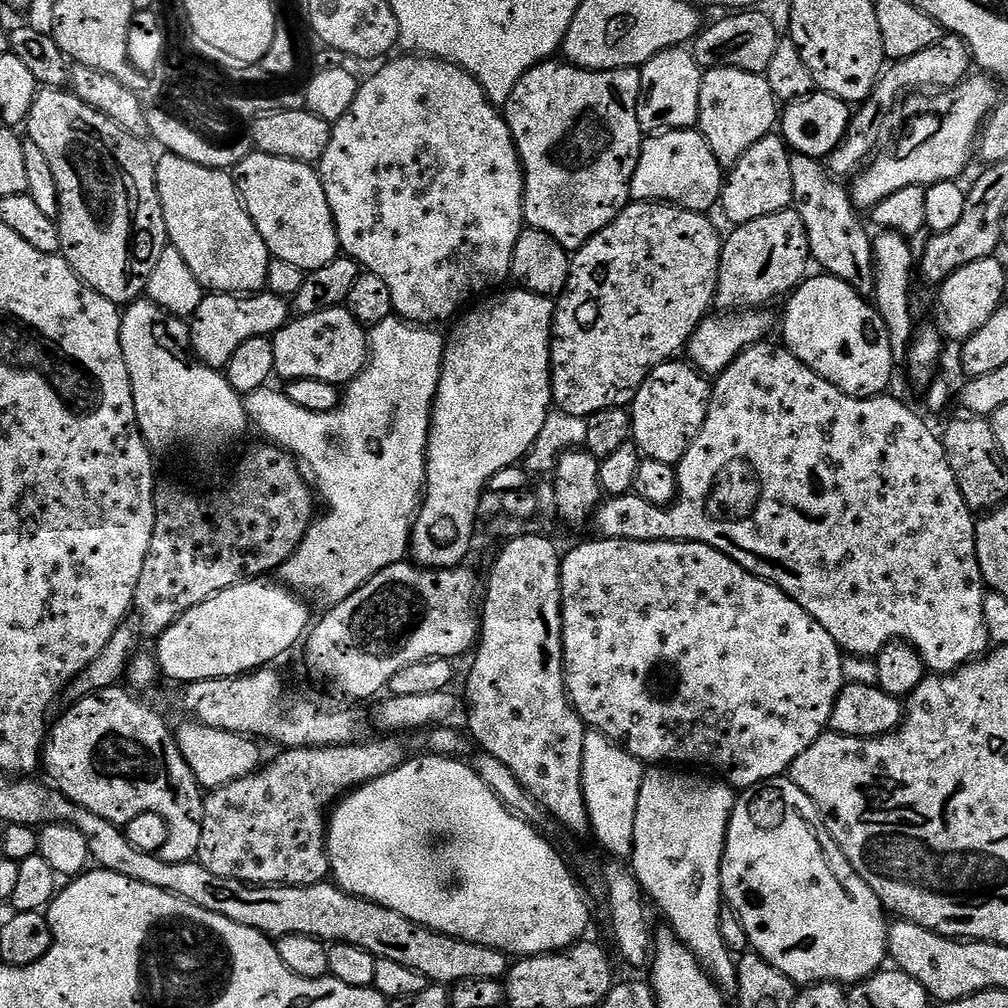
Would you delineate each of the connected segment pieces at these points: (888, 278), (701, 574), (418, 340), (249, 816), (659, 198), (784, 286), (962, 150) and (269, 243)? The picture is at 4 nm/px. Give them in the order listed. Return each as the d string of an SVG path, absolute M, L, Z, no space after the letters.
M881 231L872 241L872 261L876 267L876 287L874 307L884 319L886 334L890 334L890 354L896 366L907 365L908 351L912 339L916 337L917 325L912 324L912 272L914 276L914 256L909 237L900 232Z
M595 539L588 540L585 544L570 549L569 552L565 551L560 561L560 613L562 614L562 646L564 647L564 685L568 691L568 698L572 702L573 710L584 719L585 725L591 731L601 732L609 740L622 742L622 747L634 759L648 766L664 766L672 762L668 760L677 760L680 763L677 765L680 766L688 766L684 764L709 764L710 767L717 768L721 772L717 773L737 790L755 788L763 780L773 780L775 776L784 776L791 769L794 758L798 758L798 754L810 750L812 743L819 736L825 735L834 710L834 702L841 690L844 689L846 683L844 678L845 657L842 655L840 647L834 642L834 638L830 638L830 634L826 634L826 629L823 626L818 626L818 622L814 618L810 618L810 614L806 614L806 610L802 610L802 606L798 606L798 602L794 602L782 590L778 590L778 586L750 574L742 566L738 566L738 562L734 562L726 554L722 554L710 546L690 544L683 540L676 540L675 542L666 542L665 540L662 542L634 542L633 540Z
M393 315L390 318L386 318L386 322L371 325L368 363L353 378L352 383L347 385L340 404L334 410L330 410L326 414L314 414L314 410L302 410L302 406L289 404L287 395L283 391L275 392L272 386L259 388L258 390L247 393L243 397L244 409L246 410L249 421L255 427L256 424L260 427L260 432L264 435L263 439L265 441L275 444L277 448L283 448L285 452L292 453L297 461L307 469L310 476L310 471L312 471L313 477L311 476L311 479L314 481L315 491L318 493L323 507L324 504L328 507L324 512L324 517L322 517L322 512L319 518L313 519L312 525L308 527L306 538L302 538L302 542L298 546L296 553L279 568L279 579L287 587L300 594L313 592L314 595L320 596L320 600L324 603L324 606L341 604L346 598L350 598L350 594L354 594L359 588L366 586L366 582L370 582L370 578L374 578L382 570L386 570L390 566L401 563L409 555L412 542L412 525L426 491L426 481L428 479L428 432L432 428L432 403L436 400L438 382L442 374L442 366L444 365L445 347L445 337L443 335L440 337L436 333L436 330L428 326L410 324L408 321L399 319Z
M400 740L360 743L336 744L333 748L290 748L249 776L211 789L204 796L202 838L198 842L196 860L210 870L210 874L218 874L218 878L234 878L247 884L305 888L325 883L330 876L328 822L334 805L363 784L398 770L410 756Z
M679 128L676 132L652 134L640 146L640 161L634 170L631 199L636 202L659 202L674 204L691 212L711 213L720 203L720 194L724 191L725 169L721 168L714 150L706 142L700 131L690 128Z
M794 210L766 214L754 222L735 225L720 250L720 277L716 283L717 309L729 312L764 310L771 300L787 297L809 275L812 251L806 226Z
M972 74L954 88L937 91L928 109L909 122L908 133L897 142L896 149L885 156L877 155L851 181L850 195L857 209L874 209L890 194L898 194L898 190L906 190L911 184L959 181L972 156L974 160L974 149L988 117L1000 103L1001 93L991 83L995 84L987 75Z
M254 150L236 165L234 179L237 188L240 189L240 199L244 202L244 209L250 214L258 234L262 234L269 253L275 259L290 262L307 274L322 266L330 266L330 262L334 262L336 257L341 255L330 202L326 202L324 183L320 180L319 171L313 165L278 158Z

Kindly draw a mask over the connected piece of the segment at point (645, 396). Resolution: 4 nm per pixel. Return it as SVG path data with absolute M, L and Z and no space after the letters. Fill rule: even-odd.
M673 358L667 364L659 364L642 382L630 405L631 443L640 449L641 457L673 466L679 464L694 438L698 438L710 410L713 386L713 381L691 363L680 362Z

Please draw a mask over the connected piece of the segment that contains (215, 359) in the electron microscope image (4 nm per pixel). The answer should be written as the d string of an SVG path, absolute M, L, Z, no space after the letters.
M267 290L255 294L208 294L190 317L192 350L206 366L224 370L242 342L259 336L271 337L289 319L289 301Z

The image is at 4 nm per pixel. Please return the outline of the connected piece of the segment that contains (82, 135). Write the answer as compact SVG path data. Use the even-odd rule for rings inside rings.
M44 88L43 90L37 91L36 97L34 98L34 106L30 110L26 121L26 132L27 139L34 142L34 146L38 146L38 150L42 150L42 154L46 154L46 162L50 162L50 170L54 173L54 182L58 184L58 202L60 203L60 215L58 217L58 223L60 225L60 250L59 255L63 256L64 261L72 267L74 274L78 274L80 281L86 286L90 286L98 294L102 294L102 298L106 298L111 304L117 306L127 306L143 297L148 290L148 283L150 282L150 274L154 274L154 266L158 266L158 258L162 258L162 250L166 250L170 247L168 242L168 231L166 230L166 218L162 214L162 206L160 205L160 195L156 189L156 160L150 149L144 145L143 139L131 136L126 130L122 130L114 122L110 122L110 118L106 118L98 110L94 110L90 106L86 106L86 102L82 102L76 97L70 90L61 90L58 88Z

